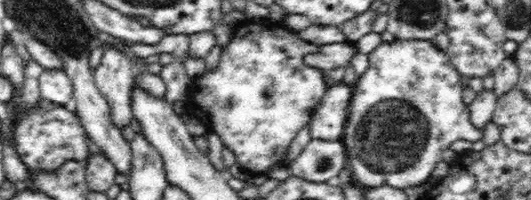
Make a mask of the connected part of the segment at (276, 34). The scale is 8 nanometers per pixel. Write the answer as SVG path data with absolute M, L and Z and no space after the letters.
M247 21L233 29L231 40L222 47L219 66L206 69L191 85L191 97L197 109L188 112L206 127L218 134L223 146L231 151L238 162L250 174L264 174L275 165L283 165L287 148L297 132L310 124L311 111L315 108L329 86L325 85L325 74L321 69L313 68L305 58L319 50L319 45L304 41L291 30L275 25L275 27Z

